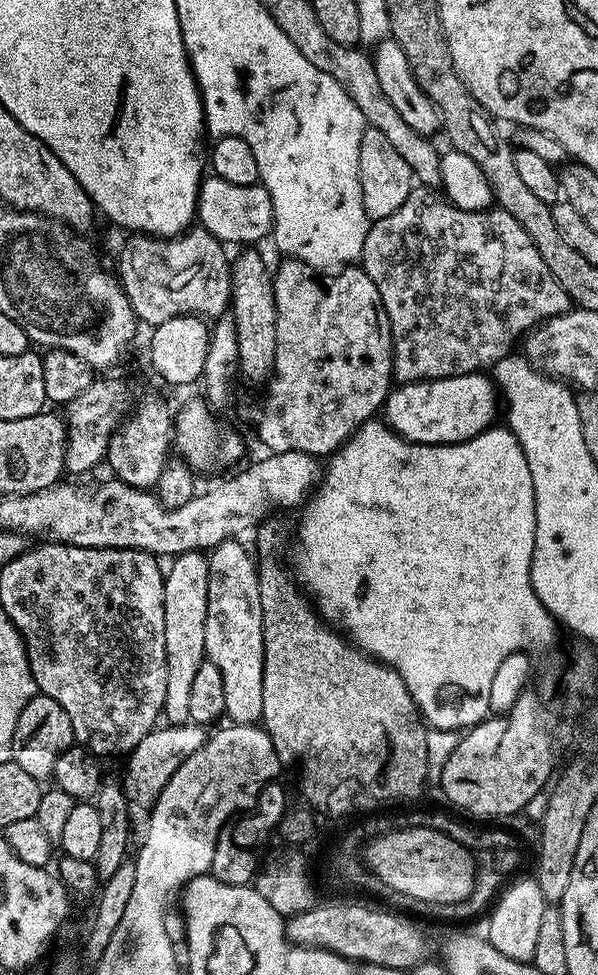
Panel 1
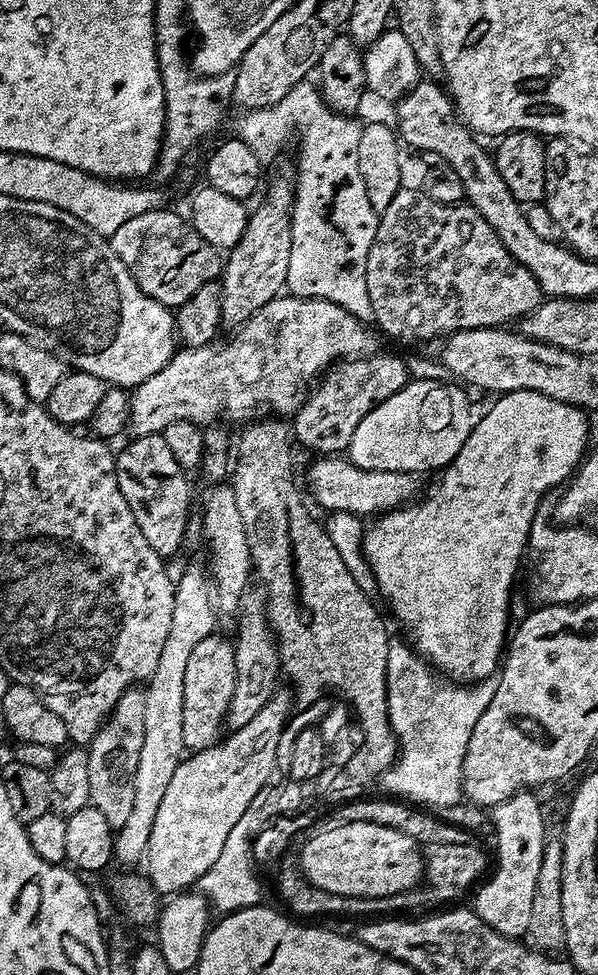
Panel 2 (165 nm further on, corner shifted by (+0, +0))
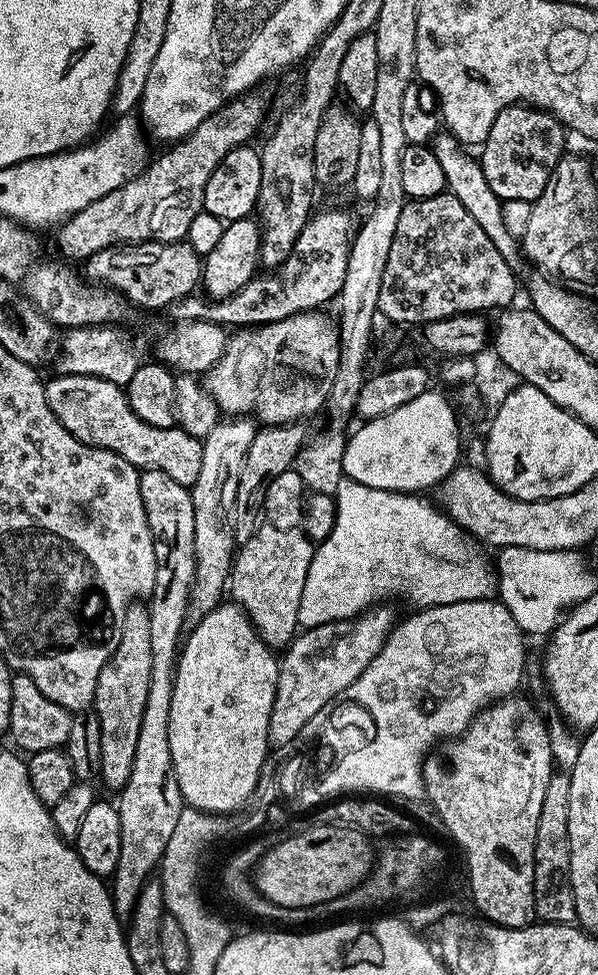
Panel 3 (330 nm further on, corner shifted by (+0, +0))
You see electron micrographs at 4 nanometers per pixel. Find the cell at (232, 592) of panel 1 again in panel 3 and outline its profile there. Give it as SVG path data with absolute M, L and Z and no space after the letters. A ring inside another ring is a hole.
M61 376L56 380L48 380L44 385L44 393L48 399L50 410L84 444L91 448L105 448L133 464L141 470L157 468L162 474L170 474L174 482L191 489L198 478L198 470L202 470L202 446L204 442L183 432L175 426L159 428L150 426L134 414L128 401L127 391L114 382L106 382L93 376Z

